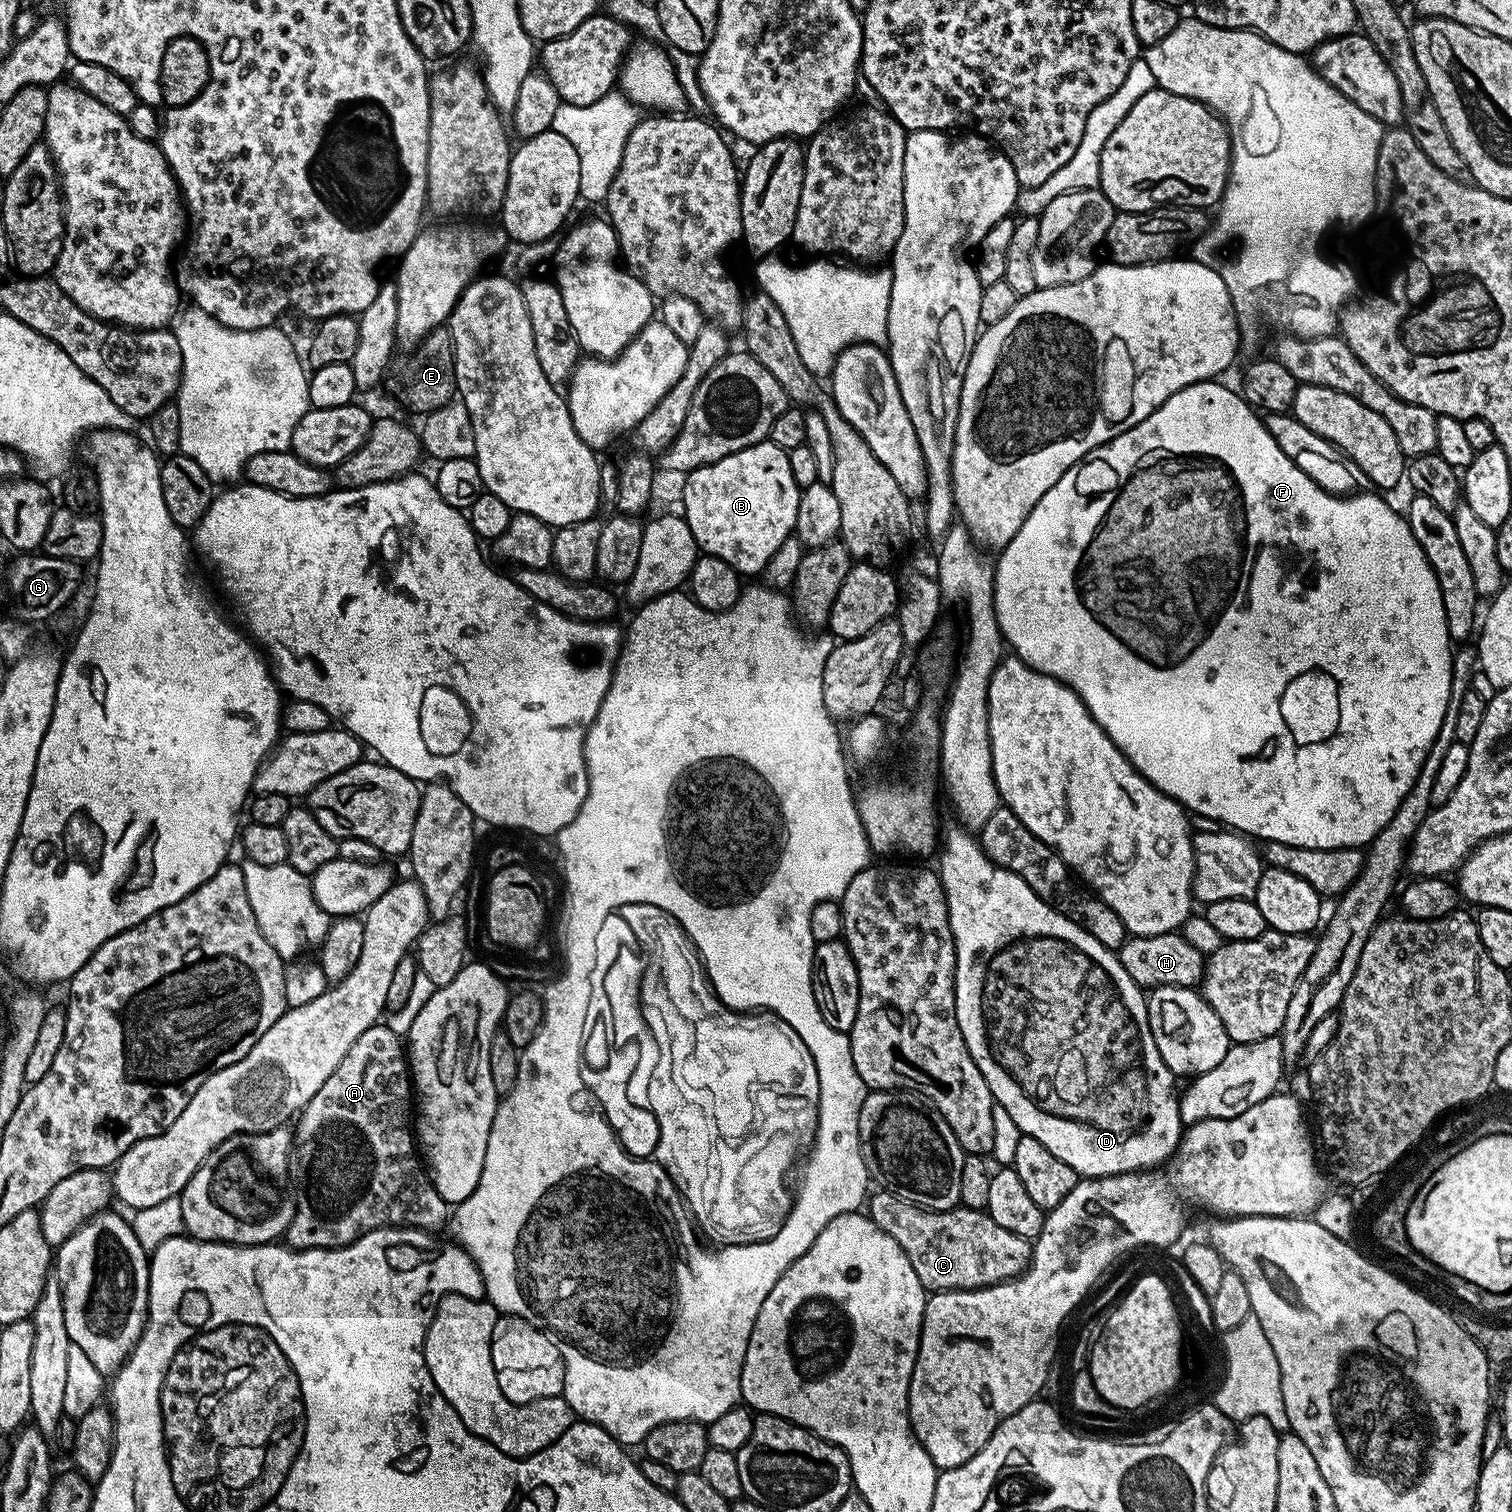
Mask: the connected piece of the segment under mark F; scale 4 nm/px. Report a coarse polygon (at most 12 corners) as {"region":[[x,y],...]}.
{"region":[[1203,380],[994,610],[1193,817],[1363,849],[1452,697],[1438,578]]}

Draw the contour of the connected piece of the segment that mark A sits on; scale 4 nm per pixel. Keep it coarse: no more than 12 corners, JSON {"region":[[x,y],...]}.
{"region":[[366,1030],[294,1124],[289,1248],[449,1223],[406,1048]]}

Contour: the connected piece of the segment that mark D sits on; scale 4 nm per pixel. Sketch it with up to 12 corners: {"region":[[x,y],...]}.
{"region":[[963,827],[938,875],[993,1101],[1156,1170],[1177,1077],[1119,955]]}

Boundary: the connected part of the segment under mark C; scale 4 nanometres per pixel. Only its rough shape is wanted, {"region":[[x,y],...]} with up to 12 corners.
{"region":[[892,1192],[866,1214],[929,1293],[1015,1280],[1033,1241],[987,1211]]}

